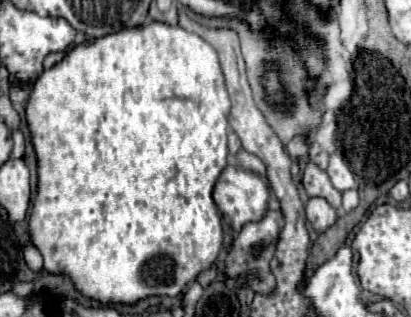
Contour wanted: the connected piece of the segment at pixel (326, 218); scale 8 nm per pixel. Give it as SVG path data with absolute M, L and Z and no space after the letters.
M322 198L308 200L308 204L306 204L306 220L316 232L324 232L330 226L334 226L336 218L338 218L338 214L334 212L334 208L330 208L330 204L326 204L326 200L322 200Z

